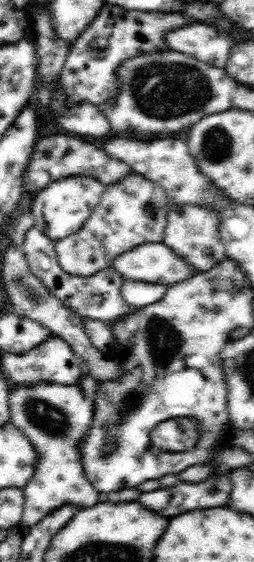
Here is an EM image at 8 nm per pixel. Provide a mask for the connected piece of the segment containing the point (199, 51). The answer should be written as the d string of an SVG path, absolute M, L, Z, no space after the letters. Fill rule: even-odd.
M198 22L168 30L163 40L172 52L190 55L217 68L226 67L232 47L229 37L211 25Z

